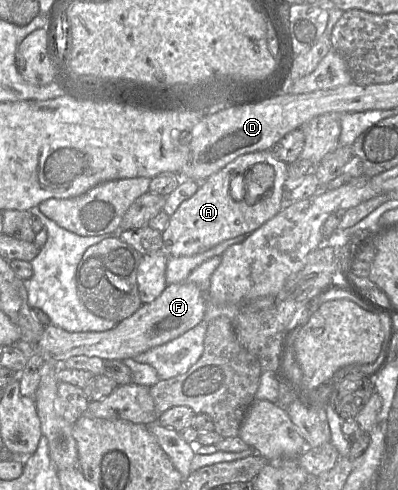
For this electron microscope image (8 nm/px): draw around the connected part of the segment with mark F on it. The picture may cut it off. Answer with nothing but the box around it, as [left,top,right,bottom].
[31,282,207,364]

